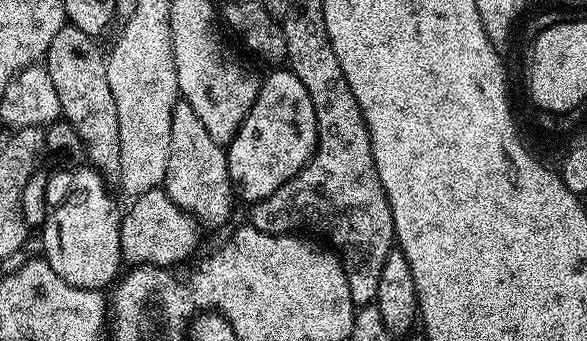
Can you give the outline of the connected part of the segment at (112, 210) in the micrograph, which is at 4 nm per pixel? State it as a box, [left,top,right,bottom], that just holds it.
[42,168,122,290]

